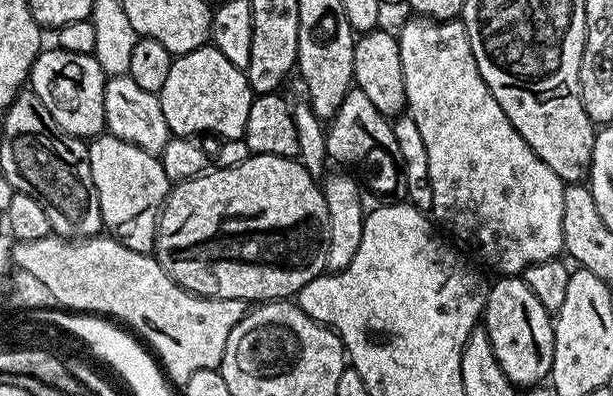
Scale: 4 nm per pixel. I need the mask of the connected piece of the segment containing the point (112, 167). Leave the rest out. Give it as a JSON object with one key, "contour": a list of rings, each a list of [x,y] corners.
{"contour":[[[103,134],[89,141],[88,162],[92,166],[92,186],[96,186],[96,198],[100,198],[103,229],[115,240],[128,246],[128,250],[153,253],[158,215],[162,213],[162,204],[172,187],[172,182],[164,174],[161,159],[140,150],[140,146],[132,146],[132,142],[124,142],[115,136]]]}

